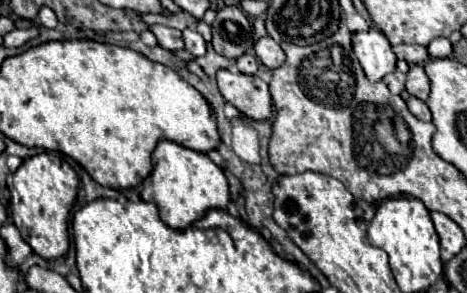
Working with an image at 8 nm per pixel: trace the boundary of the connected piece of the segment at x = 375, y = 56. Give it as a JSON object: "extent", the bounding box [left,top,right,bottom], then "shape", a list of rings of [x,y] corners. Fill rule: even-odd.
{"extent":[353,28,395,82],"shape":[[[377,28],[355,32],[353,52],[359,58],[369,82],[379,82],[383,80],[383,76],[395,70],[395,54],[391,50],[391,44]]]}

